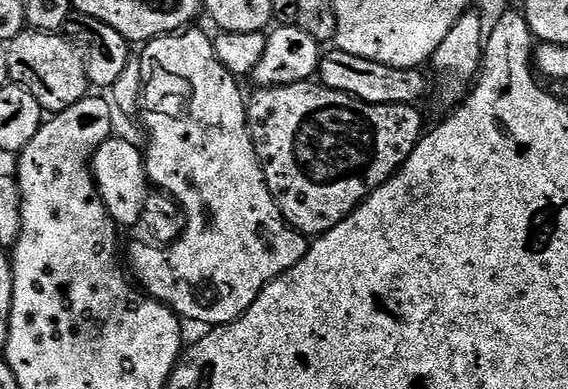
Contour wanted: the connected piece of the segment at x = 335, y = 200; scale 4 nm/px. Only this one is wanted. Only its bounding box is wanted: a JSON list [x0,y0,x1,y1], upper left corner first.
[247,82,426,238]

